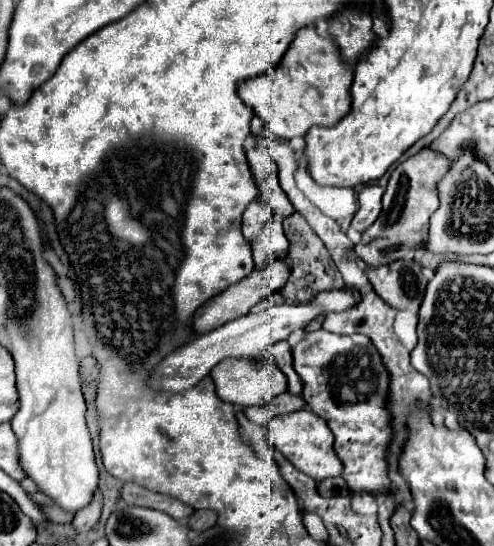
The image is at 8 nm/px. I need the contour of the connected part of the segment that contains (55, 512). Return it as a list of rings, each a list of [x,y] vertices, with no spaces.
[[[28,493],[28,495],[30,495],[30,499],[34,499],[40,505],[40,509],[44,509],[44,515],[48,517],[48,521],[52,521],[52,523],[70,523],[72,521],[72,515],[62,511],[50,497],[46,497],[42,493]]]

